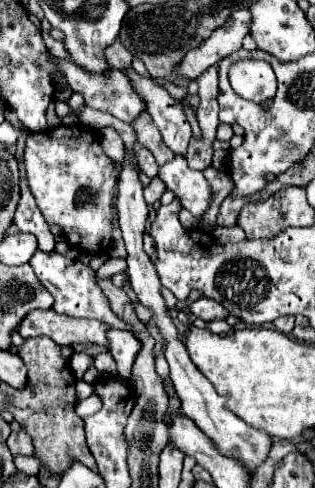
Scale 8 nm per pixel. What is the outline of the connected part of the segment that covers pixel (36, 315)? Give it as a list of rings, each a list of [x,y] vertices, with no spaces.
[[[54,310],[46,312],[30,312],[26,320],[22,320],[20,330],[24,338],[32,336],[48,336],[58,346],[72,346],[72,344],[98,344],[108,348],[106,338],[106,324],[100,320],[78,320],[70,316],[62,316]]]

